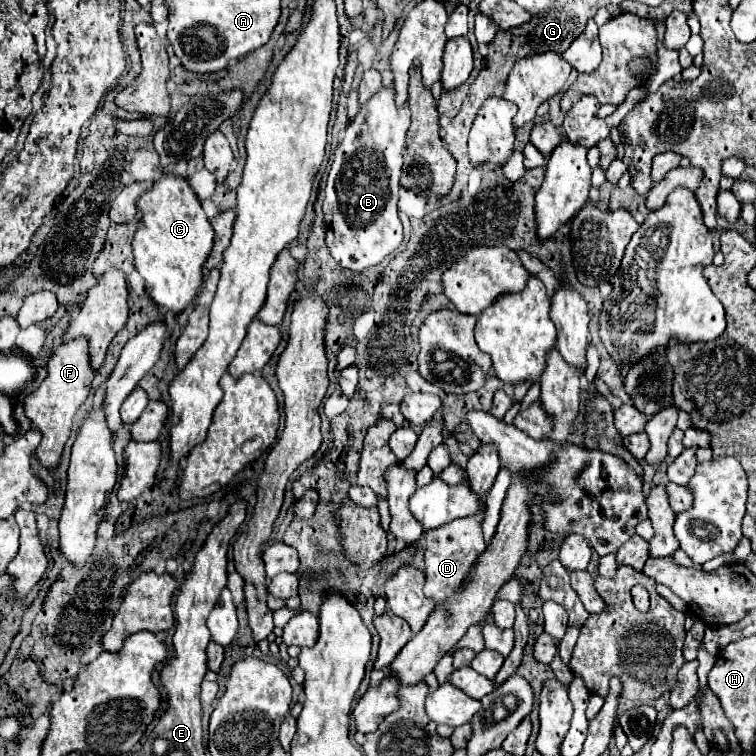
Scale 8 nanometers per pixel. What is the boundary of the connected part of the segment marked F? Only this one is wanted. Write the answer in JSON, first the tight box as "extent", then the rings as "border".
{"extent":[24,338,96,468],"border":[[[74,338],[70,342],[62,342],[62,344],[54,346],[46,370],[48,370],[48,374],[46,374],[44,382],[40,384],[40,388],[24,398],[24,412],[26,412],[26,418],[32,424],[36,424],[36,428],[42,432],[42,442],[36,448],[38,460],[44,466],[54,468],[62,456],[62,450],[64,450],[70,434],[72,434],[74,414],[88,398],[90,388],[92,388],[92,380],[96,374],[96,370],[90,366],[88,340]]]}

